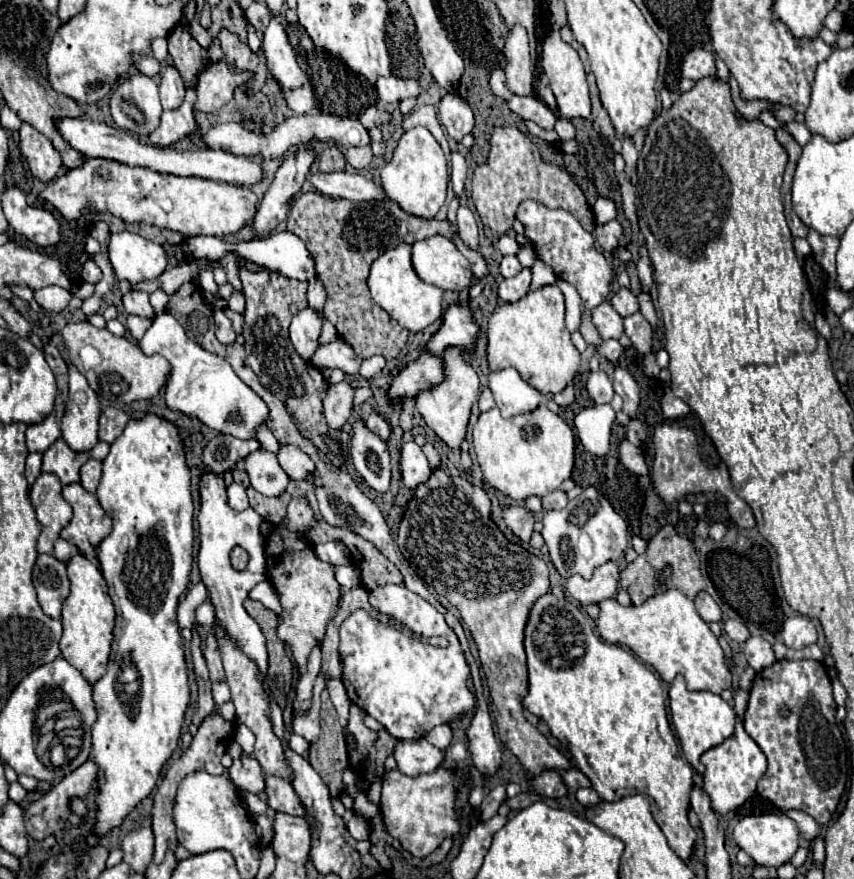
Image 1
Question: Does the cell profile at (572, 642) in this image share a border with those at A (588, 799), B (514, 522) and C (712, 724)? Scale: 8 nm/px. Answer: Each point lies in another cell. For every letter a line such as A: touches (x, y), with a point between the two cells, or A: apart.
A: touches (596, 792)
B: apart
C: touches (675, 734)

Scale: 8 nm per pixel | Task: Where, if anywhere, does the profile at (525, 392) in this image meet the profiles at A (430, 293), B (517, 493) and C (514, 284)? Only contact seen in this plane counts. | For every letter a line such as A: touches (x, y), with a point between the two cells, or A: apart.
A: apart
B: touches (517, 413)
C: apart

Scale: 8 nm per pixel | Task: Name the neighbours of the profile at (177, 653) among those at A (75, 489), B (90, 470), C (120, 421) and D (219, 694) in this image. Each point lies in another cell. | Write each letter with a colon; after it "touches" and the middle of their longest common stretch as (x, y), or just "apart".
A: touches (110, 519)
B: touches (100, 478)
C: touches (122, 431)
D: apart

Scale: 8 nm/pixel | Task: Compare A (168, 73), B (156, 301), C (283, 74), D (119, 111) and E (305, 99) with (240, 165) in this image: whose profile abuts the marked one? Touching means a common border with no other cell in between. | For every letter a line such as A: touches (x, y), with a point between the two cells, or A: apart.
A: apart
B: apart
C: apart
D: touches (126, 130)
E: apart

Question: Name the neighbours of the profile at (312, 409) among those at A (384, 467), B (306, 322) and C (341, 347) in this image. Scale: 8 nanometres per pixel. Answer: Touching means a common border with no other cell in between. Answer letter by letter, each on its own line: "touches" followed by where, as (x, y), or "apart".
A: touches (349, 447)
B: touches (290, 339)
C: touches (316, 368)

